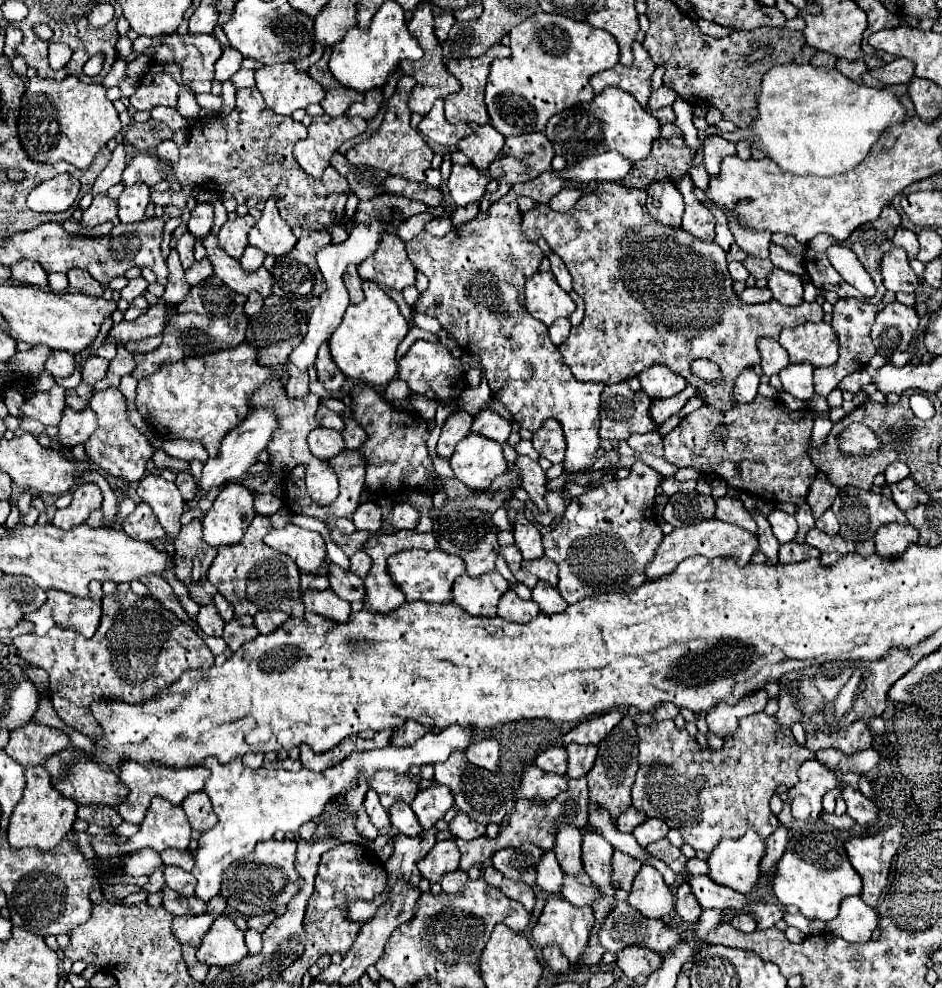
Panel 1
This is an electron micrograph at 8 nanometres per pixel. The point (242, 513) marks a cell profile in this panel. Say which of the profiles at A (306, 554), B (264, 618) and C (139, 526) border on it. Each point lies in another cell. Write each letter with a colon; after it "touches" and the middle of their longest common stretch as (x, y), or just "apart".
A: apart
B: apart
C: apart

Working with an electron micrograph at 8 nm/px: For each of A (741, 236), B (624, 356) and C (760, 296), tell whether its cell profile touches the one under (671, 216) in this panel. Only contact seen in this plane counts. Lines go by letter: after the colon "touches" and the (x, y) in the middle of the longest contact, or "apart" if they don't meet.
A: apart
B: touches (655, 218)
C: apart

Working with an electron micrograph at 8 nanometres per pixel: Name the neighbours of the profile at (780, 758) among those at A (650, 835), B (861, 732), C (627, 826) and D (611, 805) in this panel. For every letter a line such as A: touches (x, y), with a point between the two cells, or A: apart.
A: touches (661, 819)
B: touches (808, 749)
C: touches (640, 810)
D: touches (637, 765)

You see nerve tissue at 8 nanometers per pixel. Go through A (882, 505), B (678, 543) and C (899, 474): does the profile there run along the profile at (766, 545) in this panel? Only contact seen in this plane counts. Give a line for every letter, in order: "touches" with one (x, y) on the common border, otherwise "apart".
A: apart
B: touches (757, 541)
C: apart

